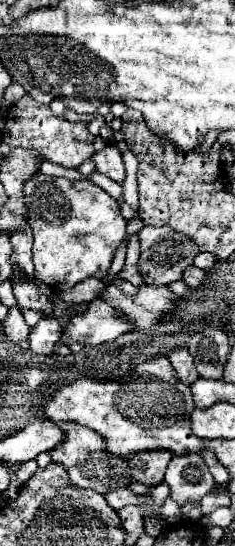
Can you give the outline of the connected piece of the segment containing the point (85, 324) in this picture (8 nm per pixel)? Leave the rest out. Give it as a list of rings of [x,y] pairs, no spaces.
[[[90,301],[86,313],[70,317],[66,331],[62,333],[62,341],[64,345],[70,345],[74,341],[80,341],[84,345],[100,345],[118,339],[130,329],[130,323],[120,321],[118,313],[112,307],[106,307],[102,301]]]

